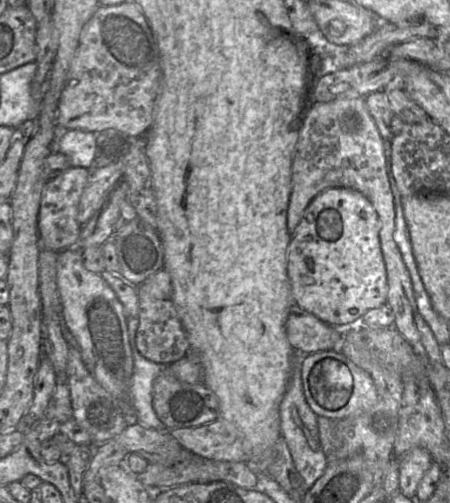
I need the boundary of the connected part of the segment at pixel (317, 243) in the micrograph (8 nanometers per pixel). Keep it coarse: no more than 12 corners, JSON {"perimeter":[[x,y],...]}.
{"perimeter":[[360,192],[307,207],[287,271],[328,325],[387,305],[380,221]]}

